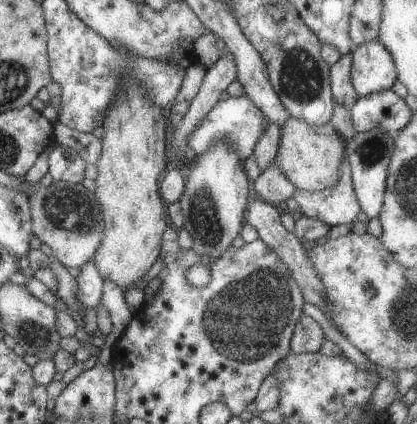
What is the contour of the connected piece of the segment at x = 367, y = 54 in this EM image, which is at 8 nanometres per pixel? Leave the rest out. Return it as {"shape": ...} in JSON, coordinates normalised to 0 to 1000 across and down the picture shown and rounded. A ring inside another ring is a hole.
{"shape":[[[904,90],[847,113],[842,191],[863,226],[938,210],[954,186],[938,123]]]}

